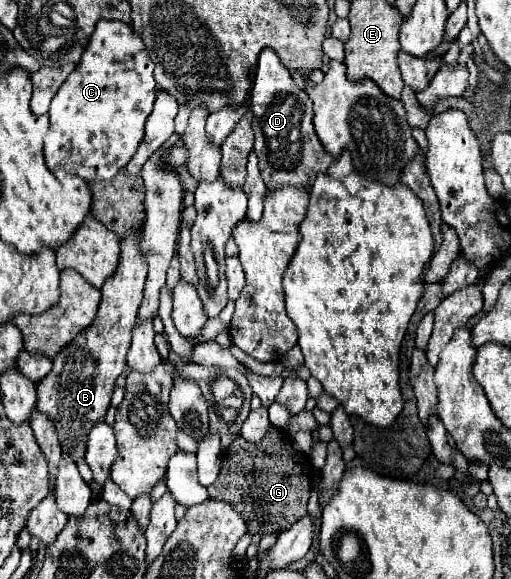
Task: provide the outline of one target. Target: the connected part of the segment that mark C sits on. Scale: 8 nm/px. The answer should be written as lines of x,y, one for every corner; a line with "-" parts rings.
98,21
82,61
52,99
50,133
44,139
46,167
56,179
66,175
78,175
88,183
112,179
134,157
154,99
154,63
142,39
126,23

